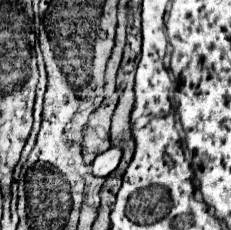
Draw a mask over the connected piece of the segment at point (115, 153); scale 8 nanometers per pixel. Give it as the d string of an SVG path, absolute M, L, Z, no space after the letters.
M112 146L110 150L98 154L92 164L94 176L108 176L120 164L120 158L122 158L122 148L118 146Z

